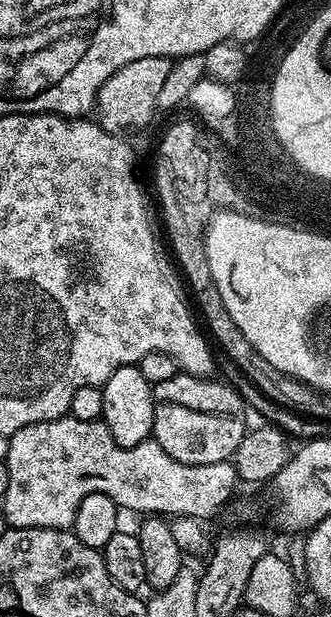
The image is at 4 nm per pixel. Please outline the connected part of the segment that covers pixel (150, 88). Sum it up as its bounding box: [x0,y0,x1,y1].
[95,57,172,137]

